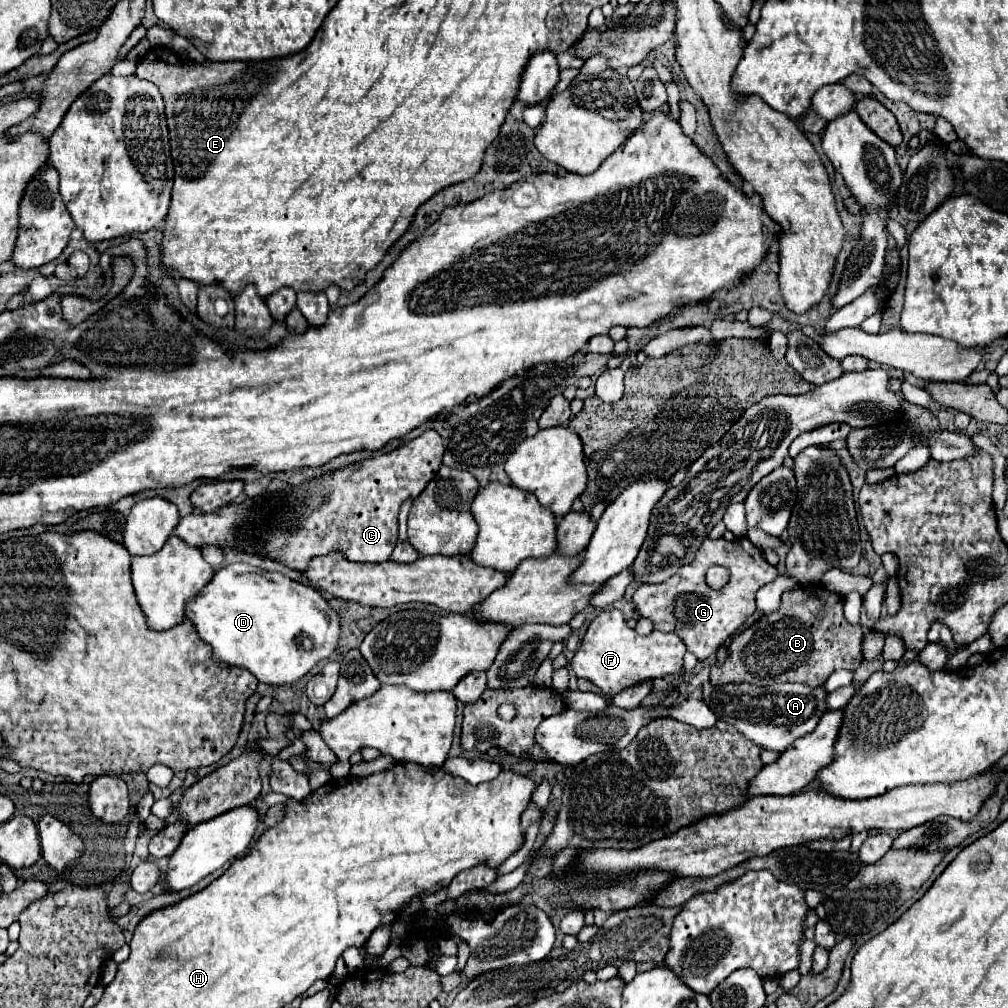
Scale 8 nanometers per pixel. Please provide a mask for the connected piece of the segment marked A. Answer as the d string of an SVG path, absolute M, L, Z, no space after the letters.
M704 682L704 702L716 718L732 724L738 732L766 750L784 752L794 740L814 732L826 712L826 688L810 688L802 682L784 682L778 686L750 686L746 682L730 682L712 686Z

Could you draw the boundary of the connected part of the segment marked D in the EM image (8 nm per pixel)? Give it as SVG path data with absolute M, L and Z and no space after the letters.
M244 562L222 566L208 586L186 602L186 606L200 638L214 648L218 660L248 668L266 684L290 684L302 678L314 664L334 652L340 638L338 612L330 608L316 588L296 582L280 572L268 572Z

